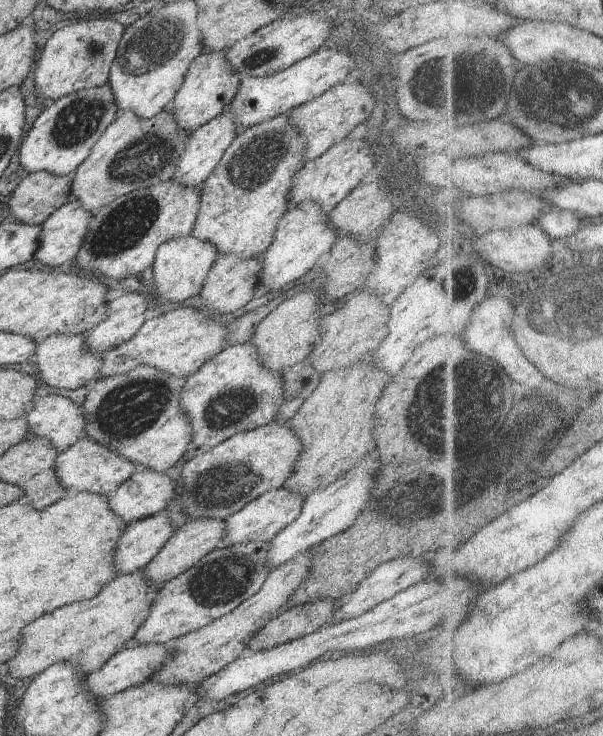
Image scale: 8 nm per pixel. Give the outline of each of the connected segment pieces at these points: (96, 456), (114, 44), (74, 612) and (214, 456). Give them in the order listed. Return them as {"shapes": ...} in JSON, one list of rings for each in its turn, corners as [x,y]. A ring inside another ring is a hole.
{"shapes":[[[[87,435],[78,439],[68,450],[58,453],[55,464],[57,480],[70,493],[92,492],[104,496],[109,496],[116,488],[122,486],[122,483],[134,476],[140,468],[142,466],[130,462],[130,458],[108,450],[106,446]]],[[[88,15],[75,19],[48,38],[32,70],[36,94],[42,102],[109,82],[110,67],[125,28],[108,18],[108,15]]],[[[145,569],[118,575],[94,598],[61,606],[22,628],[18,654],[7,662],[3,670],[12,678],[21,679],[40,674],[60,662],[70,662],[73,668],[88,675],[100,670],[118,651],[130,645],[154,608],[162,587],[146,576]]],[[[273,420],[264,426],[235,434],[218,446],[196,452],[195,456],[182,466],[178,481],[179,490],[173,506],[182,510],[186,508],[191,518],[218,518],[225,521],[261,494],[284,487],[294,472],[300,454],[302,454],[302,440],[288,423],[281,424]]]]}

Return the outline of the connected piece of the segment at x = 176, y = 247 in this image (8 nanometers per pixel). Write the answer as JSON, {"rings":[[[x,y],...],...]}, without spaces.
{"rings":[[[190,234],[162,243],[156,251],[152,265],[152,280],[156,289],[158,311],[177,306],[184,300],[196,296],[218,256],[218,250],[210,242],[204,242]]]}

